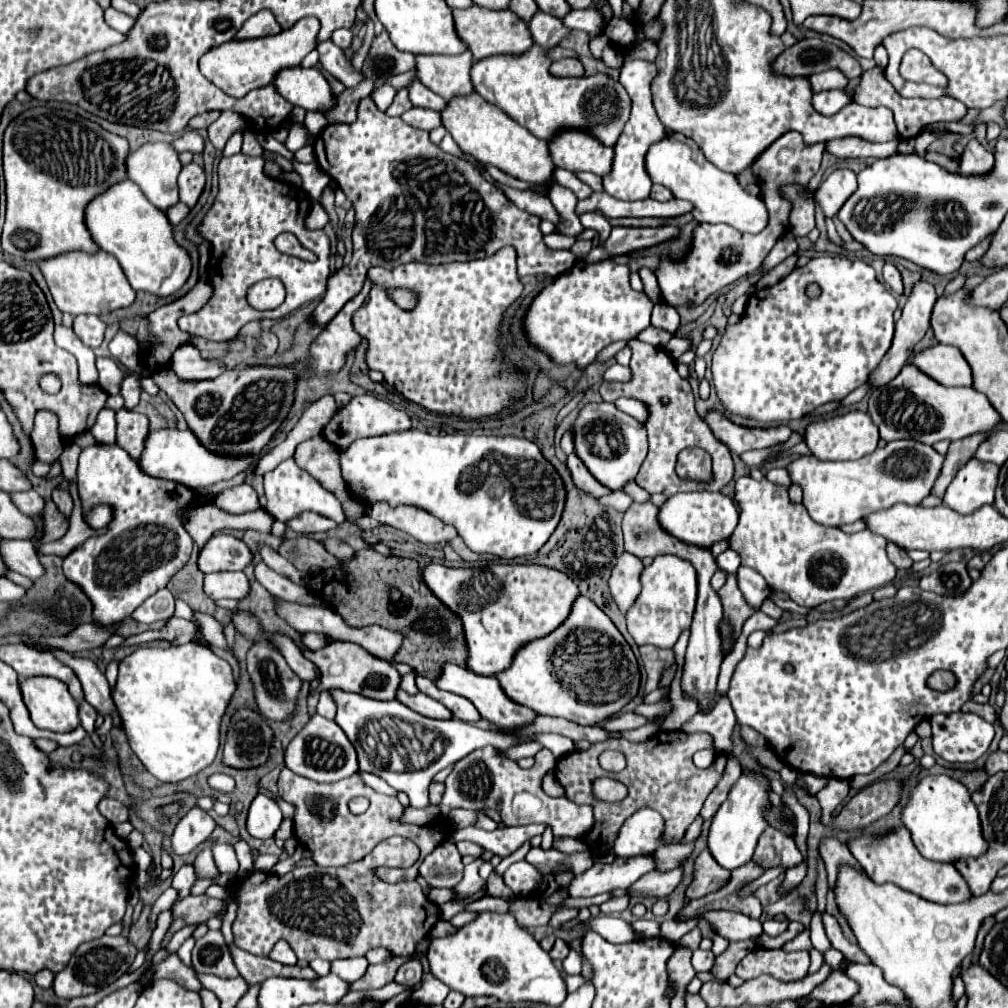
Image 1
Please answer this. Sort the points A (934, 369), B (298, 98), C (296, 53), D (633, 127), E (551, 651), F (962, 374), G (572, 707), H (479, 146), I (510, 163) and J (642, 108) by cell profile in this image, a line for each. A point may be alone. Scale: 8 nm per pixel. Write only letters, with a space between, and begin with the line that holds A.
A F
B
C
D J
E G
H I

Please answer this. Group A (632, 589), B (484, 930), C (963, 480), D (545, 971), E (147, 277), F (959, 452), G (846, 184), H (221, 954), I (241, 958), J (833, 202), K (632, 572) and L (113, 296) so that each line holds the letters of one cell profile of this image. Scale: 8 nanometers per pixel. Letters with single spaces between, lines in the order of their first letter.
A K
B D
C
E
F
G J
H
I
L

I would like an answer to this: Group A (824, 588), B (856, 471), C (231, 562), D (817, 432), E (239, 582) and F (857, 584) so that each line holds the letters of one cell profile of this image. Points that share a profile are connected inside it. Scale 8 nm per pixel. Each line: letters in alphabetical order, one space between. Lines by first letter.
A F
B
C
D
E

